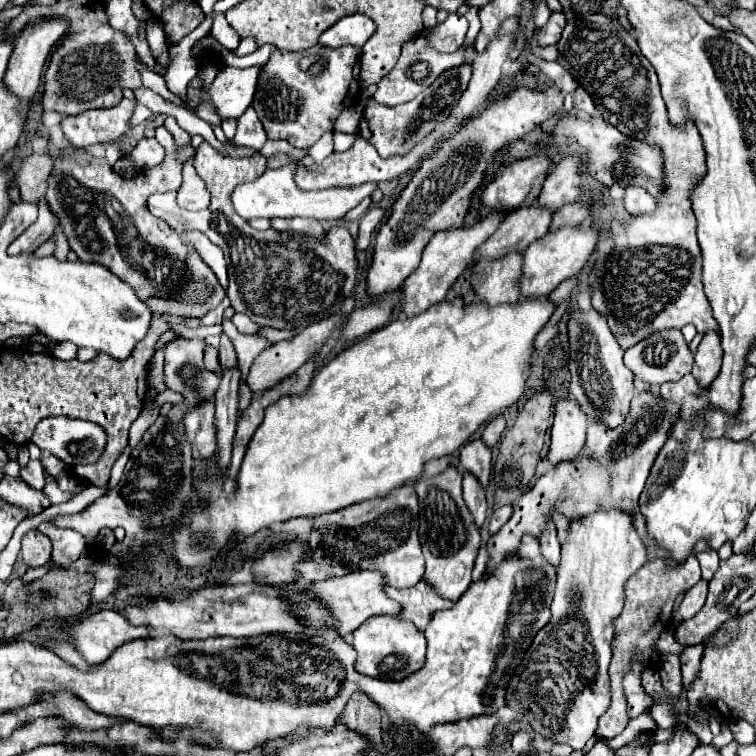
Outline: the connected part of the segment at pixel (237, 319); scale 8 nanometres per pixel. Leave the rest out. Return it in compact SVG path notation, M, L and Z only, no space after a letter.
M235 313L232 317L232 322L237 330L245 335L254 335L260 330L260 326L244 313Z

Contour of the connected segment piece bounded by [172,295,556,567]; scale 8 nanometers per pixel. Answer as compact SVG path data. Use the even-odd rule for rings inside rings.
M456 295L452 301L440 301L430 305L424 313L416 315L416 317L404 317L404 319L396 319L390 321L386 327L372 331L370 335L362 337L360 341L356 341L354 345L346 347L340 355L336 355L330 363L326 363L316 377L312 379L310 387L306 393L302 395L288 395L282 397L280 401L276 401L274 405L270 405L266 409L264 421L258 427L258 431L254 433L250 447L246 451L244 463L240 467L238 473L238 487L236 487L236 495L232 501L226 499L226 493L222 491L222 481L224 479L214 479L214 477L202 477L196 483L196 489L200 493L200 497L204 499L206 507L200 509L198 513L192 515L192 521L188 525L176 527L172 529L172 545L174 545L174 557L178 559L180 567L198 567L198 565L206 565L210 559L214 559L218 555L218 551L226 545L226 539L232 539L232 535L236 537L248 537L258 533L258 529L262 527L270 527L272 523L278 521L288 521L292 517L314 517L314 515L322 515L322 513L330 513L330 511L338 511L338 509L346 509L354 503L362 503L368 499L382 499L386 497L392 489L402 487L404 483L416 481L422 471L424 465L432 459L440 459L444 455L452 455L456 453L476 431L482 423L486 423L490 417L498 417L500 411L506 411L510 405L514 405L524 389L526 389L526 371L530 369L532 363L532 355L534 355L534 341L536 335L542 331L542 327L548 323L548 319L554 313L554 301L550 301L548 297L538 297L538 299L520 299L514 305L502 305L502 307L482 307L482 303L472 303L472 305L464 305L464 299L460 295Z

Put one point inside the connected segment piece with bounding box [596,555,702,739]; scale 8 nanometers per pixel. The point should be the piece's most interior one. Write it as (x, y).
(652, 591)

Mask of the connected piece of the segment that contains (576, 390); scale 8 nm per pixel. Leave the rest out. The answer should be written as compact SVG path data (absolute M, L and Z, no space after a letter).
M594 309L588 313L572 311L568 321L570 335L570 395L582 407L588 417L596 417L596 421L606 423L608 429L616 429L626 421L630 411L630 401L634 397L634 373L624 365L624 351L616 343L612 331L606 325L606 319L598 315Z

